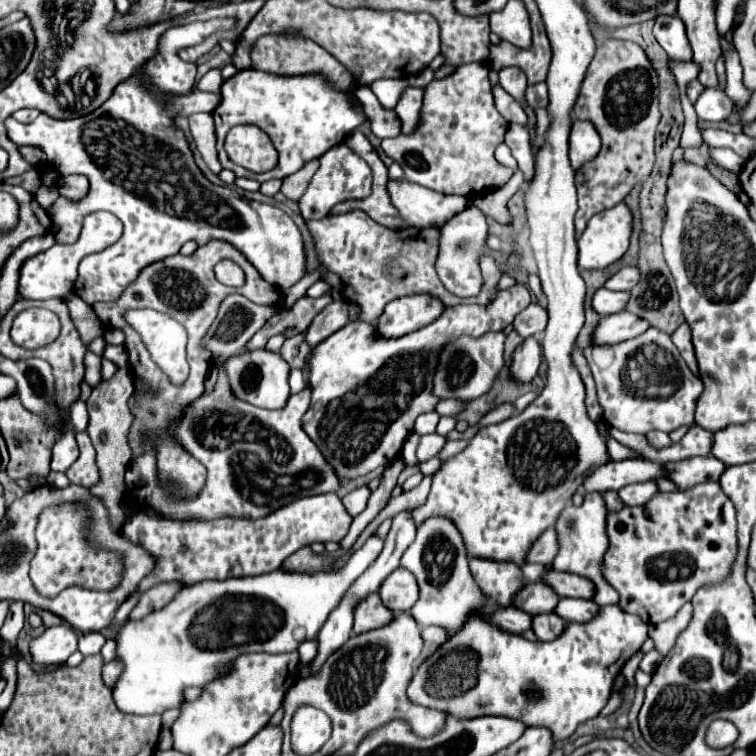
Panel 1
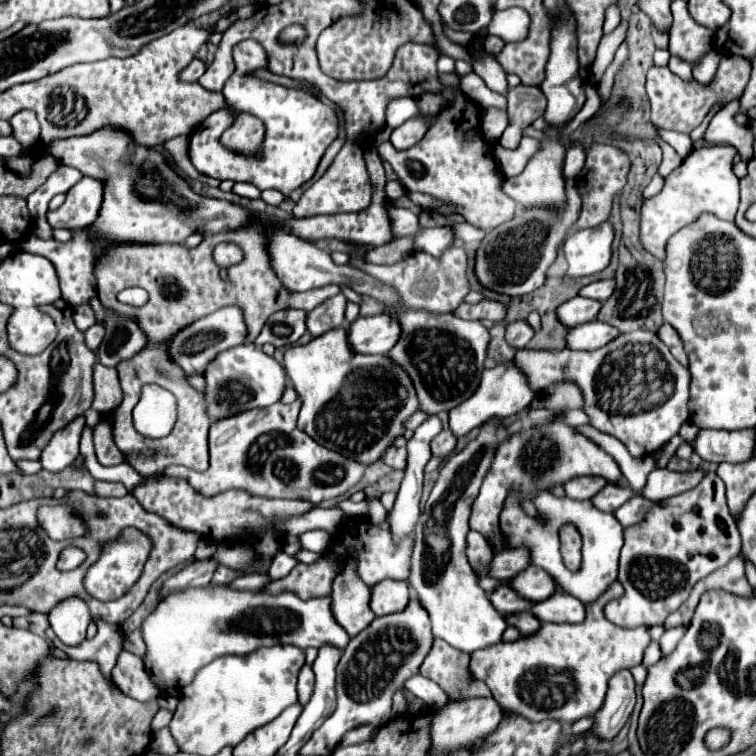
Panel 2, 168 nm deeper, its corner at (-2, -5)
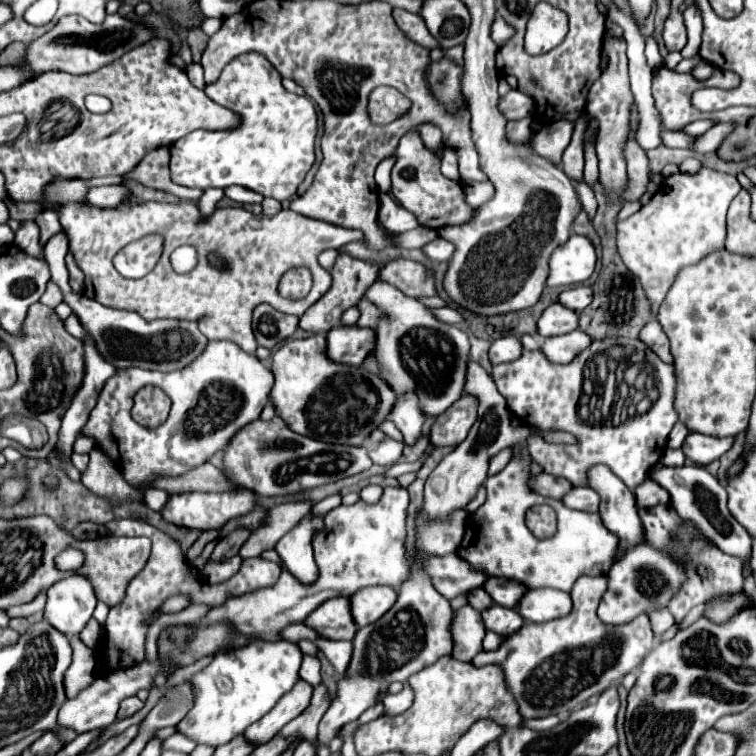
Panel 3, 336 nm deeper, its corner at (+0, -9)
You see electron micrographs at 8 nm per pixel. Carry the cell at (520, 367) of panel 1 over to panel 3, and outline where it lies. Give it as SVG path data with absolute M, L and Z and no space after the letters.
M464 395L460 397L446 413L440 413L430 429L430 443L434 447L444 447L444 445L458 445L462 439L466 439L470 427L476 421L476 411L478 411L478 399Z

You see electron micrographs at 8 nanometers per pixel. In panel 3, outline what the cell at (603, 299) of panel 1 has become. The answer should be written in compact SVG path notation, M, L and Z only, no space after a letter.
M560 303L550 305L538 319L536 323L536 331L542 339L546 337L554 337L554 335L564 335L570 333L578 327L578 315L566 307L562 307Z

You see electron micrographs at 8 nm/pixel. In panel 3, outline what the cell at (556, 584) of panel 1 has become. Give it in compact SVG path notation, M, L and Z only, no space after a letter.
M488 577L482 587L486 589L486 593L490 593L494 603L502 607L512 607L512 609L518 605L520 597L526 593L526 587L504 577Z

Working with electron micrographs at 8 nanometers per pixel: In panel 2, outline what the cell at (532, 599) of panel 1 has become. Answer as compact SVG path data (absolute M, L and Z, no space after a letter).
M498 587L492 595L490 595L492 605L504 613L504 615L512 615L512 613L522 613L522 611L530 611L532 609L532 601L520 597L516 591L512 591L512 587Z

